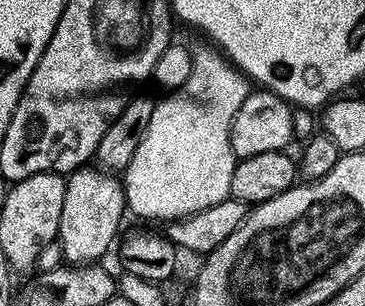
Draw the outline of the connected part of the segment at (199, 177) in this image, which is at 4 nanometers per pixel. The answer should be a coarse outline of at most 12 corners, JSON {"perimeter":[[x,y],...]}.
{"perimeter":[[215,49],[157,101],[123,171],[140,218],[231,195],[250,82]]}

